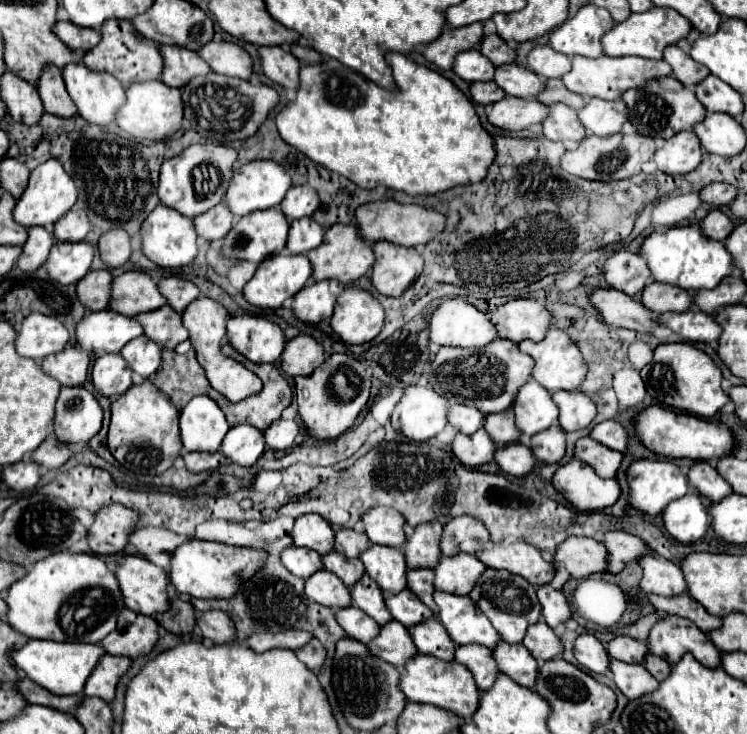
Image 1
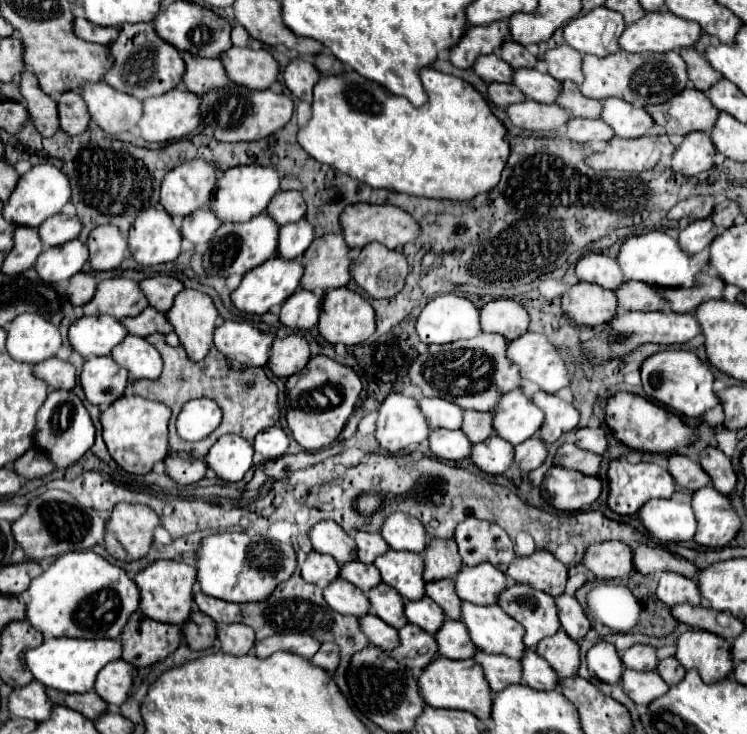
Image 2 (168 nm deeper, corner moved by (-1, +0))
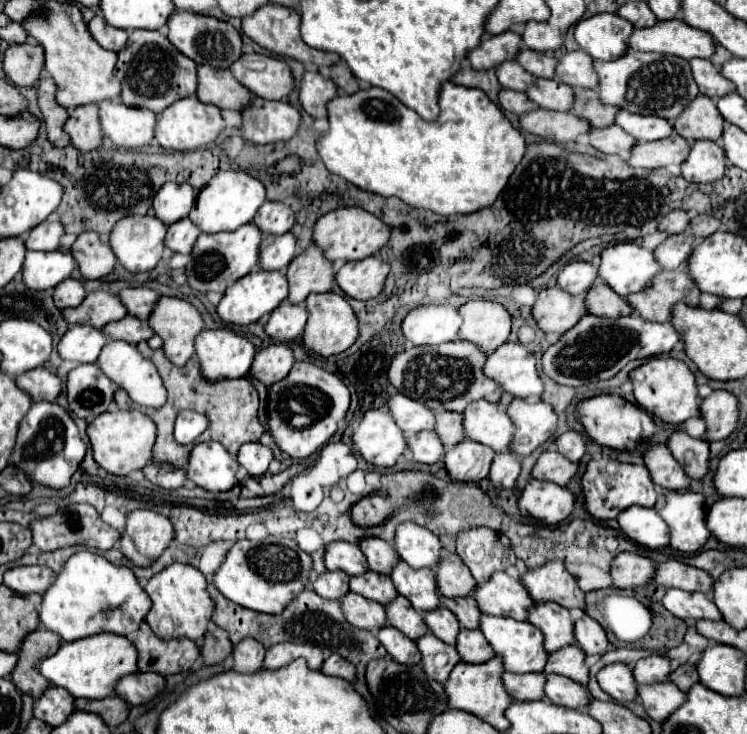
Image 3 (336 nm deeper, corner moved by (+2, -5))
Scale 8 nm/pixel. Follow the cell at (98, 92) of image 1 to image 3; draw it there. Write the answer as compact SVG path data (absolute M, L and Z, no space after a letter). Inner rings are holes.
M117 101L99 103L103 133L119 147L139 149L155 139L157 115L149 109L127 107Z

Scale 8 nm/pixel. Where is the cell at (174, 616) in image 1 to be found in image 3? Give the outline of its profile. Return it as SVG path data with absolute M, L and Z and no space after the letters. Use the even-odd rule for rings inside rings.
M211 629L201 647L201 655L207 665L221 665L229 655L233 653L233 643L229 641L227 631L223 629Z

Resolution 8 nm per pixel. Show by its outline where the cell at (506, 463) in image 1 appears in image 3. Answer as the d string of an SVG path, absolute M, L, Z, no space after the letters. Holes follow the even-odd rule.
M461 441L445 451L445 471L449 479L459 483L475 483L489 475L493 451L481 443Z

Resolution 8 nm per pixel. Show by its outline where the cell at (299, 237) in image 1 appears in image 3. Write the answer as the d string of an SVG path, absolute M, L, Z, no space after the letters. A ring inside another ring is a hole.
M291 233L285 235L265 235L259 247L259 269L265 271L285 271L285 267L295 257L295 239Z

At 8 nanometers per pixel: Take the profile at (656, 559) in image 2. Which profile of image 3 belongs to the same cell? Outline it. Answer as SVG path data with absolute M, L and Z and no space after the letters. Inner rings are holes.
M667 561L657 565L657 573L655 573L655 583L661 583L663 587L677 587L689 593L711 593L713 589L713 577L697 567L679 563L679 561Z

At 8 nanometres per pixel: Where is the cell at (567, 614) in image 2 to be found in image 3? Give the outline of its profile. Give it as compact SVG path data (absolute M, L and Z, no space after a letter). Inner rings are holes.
M591 617L575 621L575 641L587 655L605 655L609 645L605 629Z

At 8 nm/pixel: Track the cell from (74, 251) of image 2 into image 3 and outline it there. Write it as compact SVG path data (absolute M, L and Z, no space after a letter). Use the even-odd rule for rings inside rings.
M27 251L23 263L23 283L31 291L47 291L57 287L75 269L71 253L63 251Z

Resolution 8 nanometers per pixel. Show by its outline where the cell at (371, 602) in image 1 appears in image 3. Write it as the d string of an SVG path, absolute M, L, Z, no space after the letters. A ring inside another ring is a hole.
M399 595L393 603L385 605L385 609L387 609L387 623L403 631L409 639L419 639L425 633L429 633L423 613L413 609L409 599L405 599L403 595Z

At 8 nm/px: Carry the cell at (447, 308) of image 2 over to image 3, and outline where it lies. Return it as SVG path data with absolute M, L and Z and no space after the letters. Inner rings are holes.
M419 305L401 321L401 331L413 345L455 341L459 327L461 317L457 315L457 307L451 305Z

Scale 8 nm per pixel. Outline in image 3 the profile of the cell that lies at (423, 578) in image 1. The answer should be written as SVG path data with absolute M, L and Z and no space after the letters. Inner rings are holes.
M441 597L441 605L451 609L459 623L465 627L465 629L479 629L479 619L481 619L481 609L477 607L475 599L473 597L463 597L463 599L447 599L447 597Z

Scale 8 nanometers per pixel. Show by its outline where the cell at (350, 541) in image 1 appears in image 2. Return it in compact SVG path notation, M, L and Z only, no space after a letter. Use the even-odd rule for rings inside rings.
M356 532L354 542L358 546L358 560L364 564L372 564L376 556L384 554L388 550L388 544L380 534L368 534L368 532Z

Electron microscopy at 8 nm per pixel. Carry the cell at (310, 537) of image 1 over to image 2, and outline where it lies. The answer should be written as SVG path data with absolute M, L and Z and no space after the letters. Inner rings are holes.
M334 520L316 522L310 528L310 542L316 552L330 554L338 564L352 562L356 558L356 544Z

